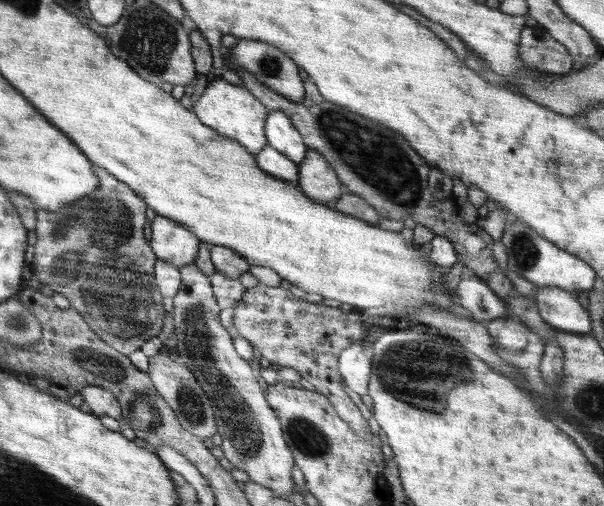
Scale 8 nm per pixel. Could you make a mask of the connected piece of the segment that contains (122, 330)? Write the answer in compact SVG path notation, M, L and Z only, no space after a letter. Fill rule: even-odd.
M98 164L94 172L99 176L99 185L82 201L72 202L62 211L36 211L38 241L34 245L34 265L28 276L37 277L42 285L48 285L54 293L60 292L70 301L70 306L91 326L95 334L110 344L114 350L126 356L161 333L165 310L163 297L155 280L157 257L144 238L146 225L146 202L125 183L116 179L111 172Z

